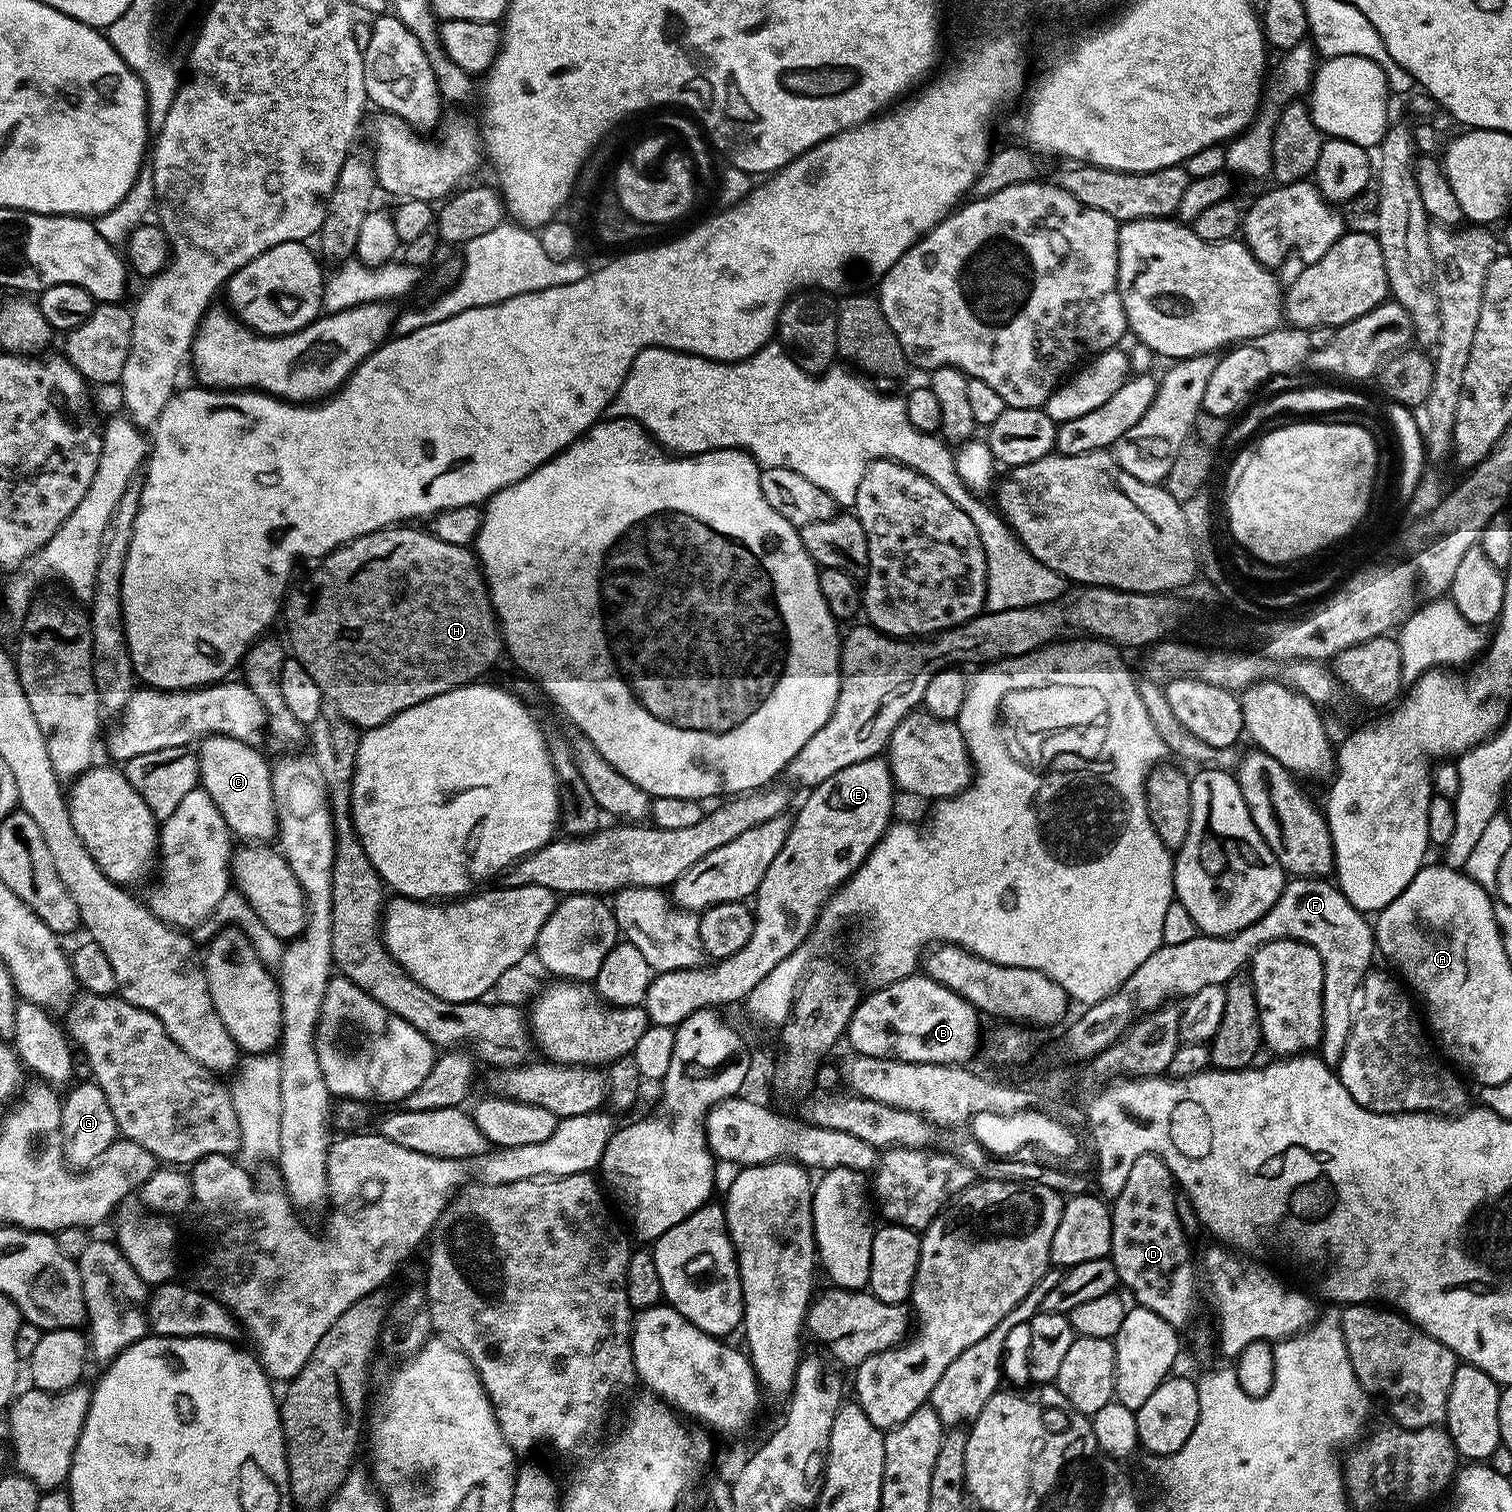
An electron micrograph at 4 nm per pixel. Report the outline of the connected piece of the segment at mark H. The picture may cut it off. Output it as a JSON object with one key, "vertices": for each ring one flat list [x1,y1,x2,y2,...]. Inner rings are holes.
{"vertices":[[393,526,343,544,313,568,316,569,300,585,297,583,287,593,282,609,282,624,284,620,288,627,286,644,291,655,304,667,306,674,310,674,314,682,318,682,318,690,324,695,325,701,333,704,342,718,349,720,358,729,377,728,390,718,402,714,402,710,410,710,410,706,418,706,438,694,446,694,446,690,463,688,465,684,479,681,483,672,490,671,499,662,500,652,502,656,500,625,492,608,488,581,484,578,484,569,480,567,479,560,469,547,454,546,454,542,442,542,442,538,425,529,423,532,420,526]]}

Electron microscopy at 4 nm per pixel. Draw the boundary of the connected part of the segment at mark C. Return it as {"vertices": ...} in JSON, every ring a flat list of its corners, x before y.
{"vertices":[[205,736,198,744,199,787,214,798,214,806,218,806,233,837,241,836,244,842,268,842,277,835,272,769,270,760,252,747,256,746,229,736]]}

